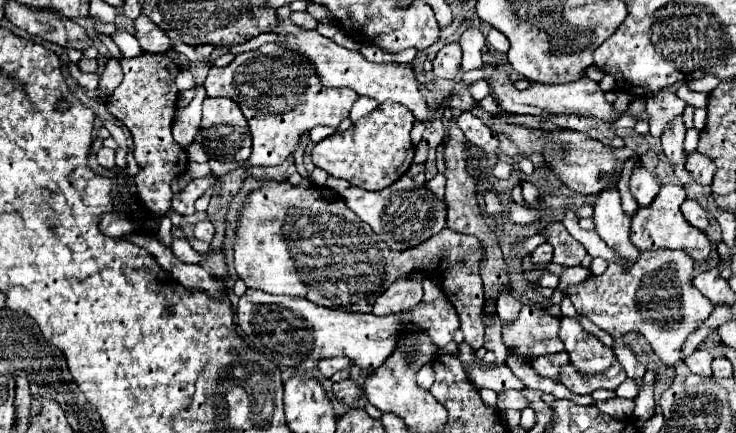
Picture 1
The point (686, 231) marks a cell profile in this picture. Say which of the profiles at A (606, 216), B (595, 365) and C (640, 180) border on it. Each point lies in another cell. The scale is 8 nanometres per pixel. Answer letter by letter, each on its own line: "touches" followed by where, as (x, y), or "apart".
A: touches (629, 235)
B: apart
C: touches (653, 199)

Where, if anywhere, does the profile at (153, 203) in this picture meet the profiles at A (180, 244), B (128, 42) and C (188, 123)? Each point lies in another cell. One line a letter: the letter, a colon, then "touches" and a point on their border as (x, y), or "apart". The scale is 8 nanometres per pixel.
A: apart
B: touches (133, 57)
C: touches (171, 130)

